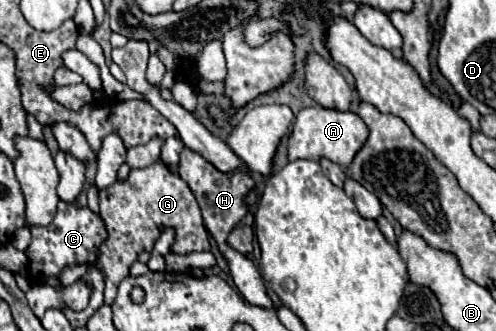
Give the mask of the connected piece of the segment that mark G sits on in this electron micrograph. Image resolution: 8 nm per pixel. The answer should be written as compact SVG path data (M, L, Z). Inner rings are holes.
M157 161L143 169L131 169L127 179L123 181L117 179L113 185L101 189L99 207L109 233L107 241L101 245L101 255L97 259L99 267L107 275L105 303L115 299L119 283L125 277L129 277L129 267L137 261L139 253L151 251L165 229L175 231L175 243L171 251L177 255L211 249L207 229L203 227L199 205L189 185L179 175L175 175L163 161Z

